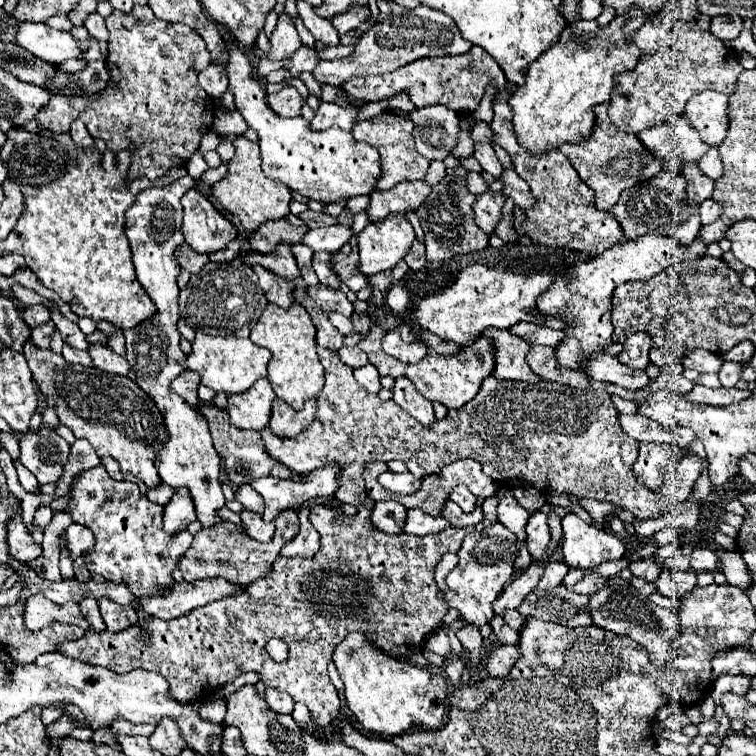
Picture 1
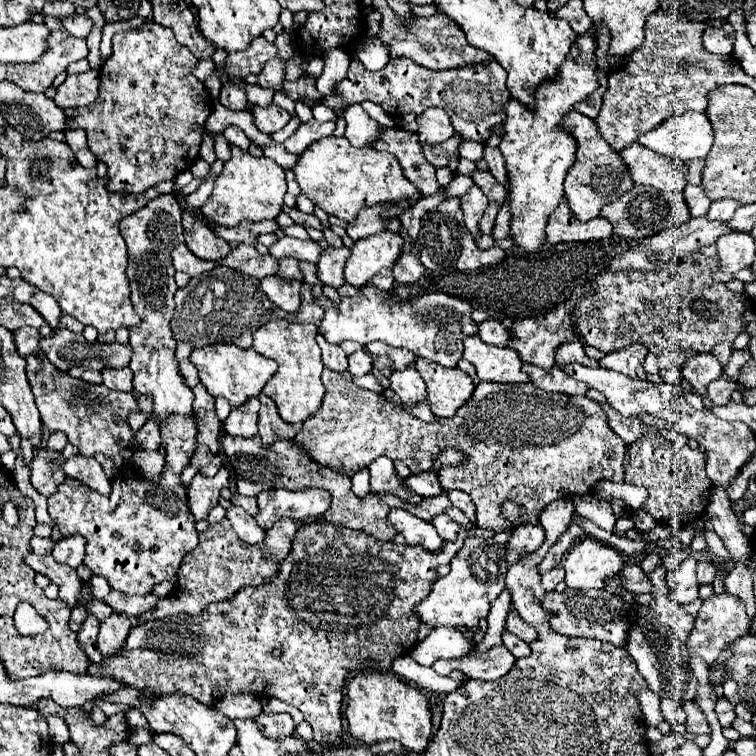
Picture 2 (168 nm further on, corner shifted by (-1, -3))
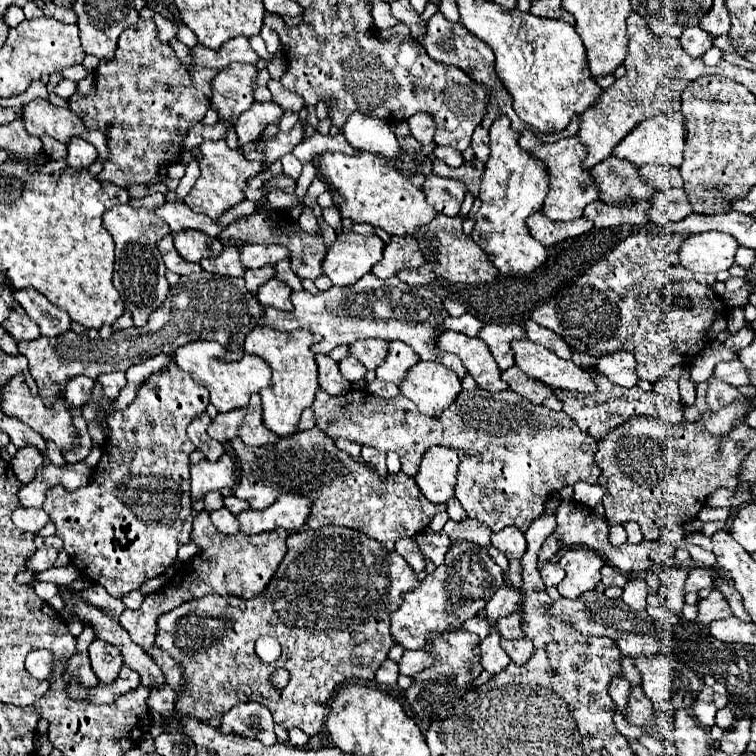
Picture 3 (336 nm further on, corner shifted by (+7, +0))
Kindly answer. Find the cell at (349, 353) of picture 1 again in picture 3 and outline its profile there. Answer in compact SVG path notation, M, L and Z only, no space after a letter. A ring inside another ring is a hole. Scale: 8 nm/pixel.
M345 357L341 363L339 363L339 369L341 369L341 373L343 373L343 377L347 379L347 381L359 381L359 379L363 379L365 377L365 373L367 373L367 367L363 367L355 357Z

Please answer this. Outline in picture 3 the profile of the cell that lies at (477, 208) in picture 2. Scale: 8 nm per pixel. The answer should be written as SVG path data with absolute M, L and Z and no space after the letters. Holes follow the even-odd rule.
M429 175L423 185L423 191L427 195L427 203L433 205L433 209L437 213L455 217L455 215L459 215L467 187L463 185L463 181L441 179L441 177Z

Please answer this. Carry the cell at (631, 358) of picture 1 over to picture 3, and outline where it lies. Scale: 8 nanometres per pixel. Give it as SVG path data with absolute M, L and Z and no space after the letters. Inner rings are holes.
M619 351L601 357L597 363L597 371L603 373L611 383L621 387L633 387L639 381L635 371L635 357L629 351Z

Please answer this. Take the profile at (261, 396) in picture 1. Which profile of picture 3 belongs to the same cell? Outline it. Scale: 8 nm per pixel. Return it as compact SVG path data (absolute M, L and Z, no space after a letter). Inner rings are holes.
M233 409L231 413L219 413L211 425L209 425L209 435L215 439L215 441L221 441L221 443L227 443L231 439L235 439L239 435L239 429L243 425L243 419L245 419L245 413L247 409Z

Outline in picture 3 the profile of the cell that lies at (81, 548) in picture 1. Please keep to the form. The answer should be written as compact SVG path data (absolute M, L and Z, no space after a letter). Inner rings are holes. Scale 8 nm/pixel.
M39 547L35 551L35 555L31 557L31 561L27 561L27 567L33 569L33 571L47 571L55 565L55 559L57 559L59 551L53 549L53 547Z

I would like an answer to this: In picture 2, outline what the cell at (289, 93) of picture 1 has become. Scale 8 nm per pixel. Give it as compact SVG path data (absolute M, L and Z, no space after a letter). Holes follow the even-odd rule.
M277 104L269 106L269 108L259 108L259 106L253 106L251 108L251 114L253 114L253 120L255 120L255 126L265 132L265 134L273 134L277 130L281 130L289 120L289 112L279 108Z

